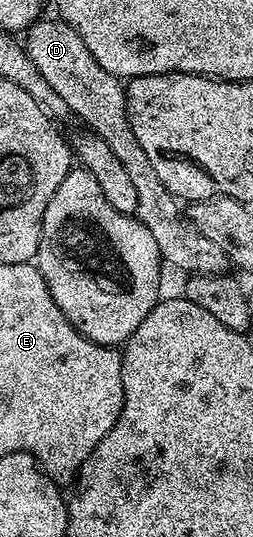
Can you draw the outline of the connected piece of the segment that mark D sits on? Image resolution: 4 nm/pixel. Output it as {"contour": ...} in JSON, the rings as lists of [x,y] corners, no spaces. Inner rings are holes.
{"contour":[[[54,16],[48,18],[35,22],[29,30],[25,31],[25,50],[32,63],[39,68],[41,75],[48,80],[49,84],[52,84],[53,91],[71,108],[73,117],[78,122],[80,120],[88,125],[85,127],[88,127],[93,133],[99,134],[104,140],[104,144],[108,144],[108,148],[112,148],[112,152],[116,152],[116,160],[120,160],[120,164],[128,171],[128,177],[136,188],[136,200],[138,201],[136,217],[144,224],[144,228],[148,228],[148,232],[152,232],[152,236],[156,240],[156,248],[160,248],[163,263],[167,267],[175,266],[178,270],[187,270],[185,273],[190,276],[227,273],[231,269],[232,263],[230,257],[224,252],[224,248],[212,244],[212,240],[208,240],[208,236],[204,236],[200,232],[200,228],[196,228],[196,224],[192,224],[190,217],[184,213],[183,207],[182,210],[178,207],[181,206],[179,199],[175,198],[172,192],[168,192],[168,188],[164,188],[160,176],[156,176],[156,168],[152,168],[152,163],[148,161],[144,148],[140,148],[140,140],[136,140],[136,132],[132,132],[130,121],[126,115],[126,92],[123,83],[116,76],[104,72],[104,68],[100,68],[100,64],[96,64],[96,56],[92,56],[92,52],[88,52],[88,48],[84,48],[84,40],[80,40],[80,36],[76,36],[76,32],[68,23]]]}

